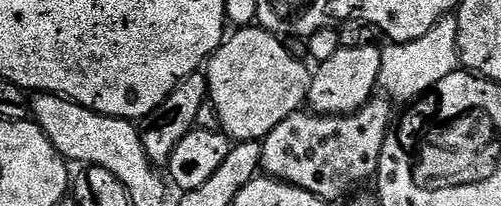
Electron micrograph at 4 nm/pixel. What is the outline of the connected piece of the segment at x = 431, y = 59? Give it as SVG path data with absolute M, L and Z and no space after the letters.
M454 16L441 18L436 24L432 24L432 28L425 36L420 36L420 40L396 42L387 47L382 50L380 60L378 86L381 93L394 104L413 103L423 94L427 94L436 84L440 84L444 76L453 74L459 69L458 19Z

